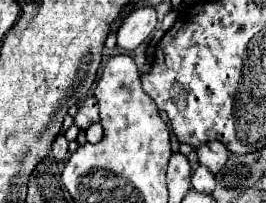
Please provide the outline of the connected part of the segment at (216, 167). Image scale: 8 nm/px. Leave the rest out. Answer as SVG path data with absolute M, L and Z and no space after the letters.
M210 141L210 143L200 145L200 147L196 149L196 153L198 153L200 165L208 167L212 173L218 173L218 171L226 165L228 155L230 155L230 153L226 151L226 147L224 147L222 143L218 143L218 141Z

